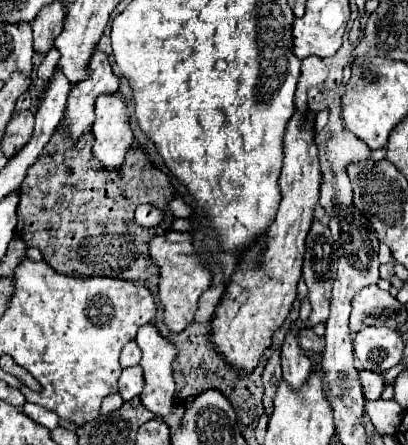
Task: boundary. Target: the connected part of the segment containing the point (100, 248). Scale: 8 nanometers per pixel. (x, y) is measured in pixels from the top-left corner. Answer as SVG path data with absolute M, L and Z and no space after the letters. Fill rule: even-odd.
M62 122L58 124L50 142L29 168L20 186L16 234L26 246L36 246L44 260L62 274L112 276L132 282L148 280L158 274L158 266L150 258L148 242L160 232L156 228L150 230L138 226L134 210L138 204L154 204L170 222L166 232L172 230L172 222L176 218L168 210L168 204L174 200L176 188L170 176L156 168L142 148L132 146L126 162L110 174L94 162L92 144L94 134L88 130L82 138L78 138L78 142L74 142L74 146L66 146ZM56 206L60 212L58 222L52 218L52 210Z

